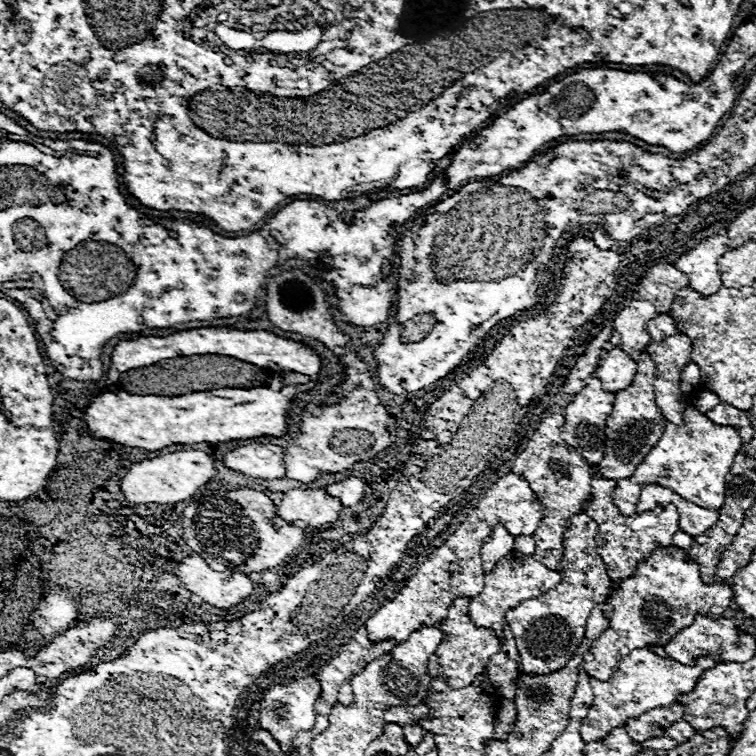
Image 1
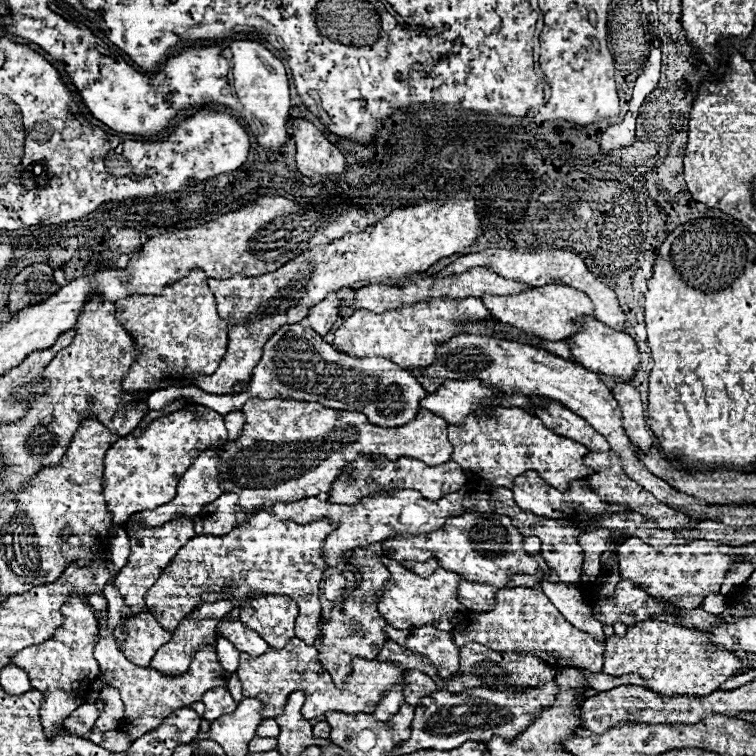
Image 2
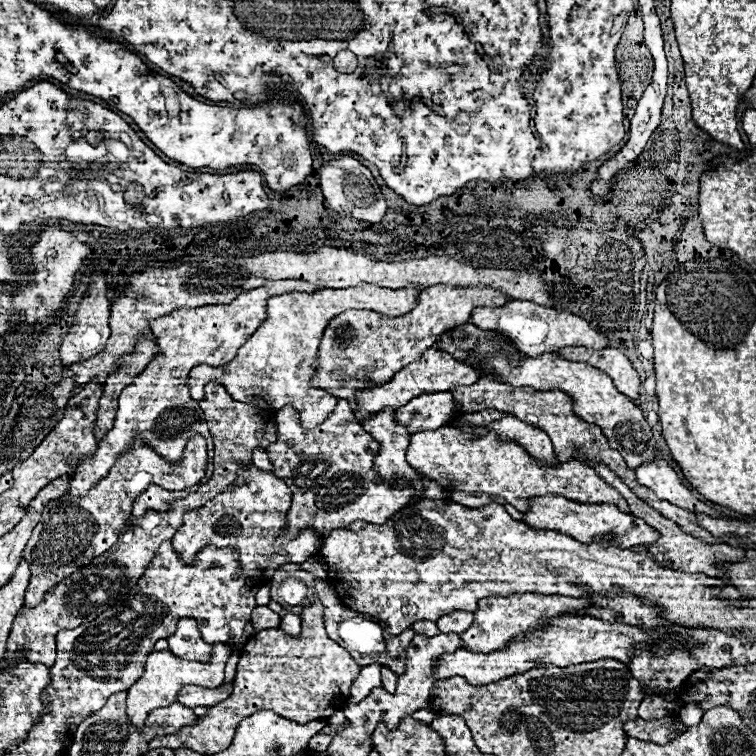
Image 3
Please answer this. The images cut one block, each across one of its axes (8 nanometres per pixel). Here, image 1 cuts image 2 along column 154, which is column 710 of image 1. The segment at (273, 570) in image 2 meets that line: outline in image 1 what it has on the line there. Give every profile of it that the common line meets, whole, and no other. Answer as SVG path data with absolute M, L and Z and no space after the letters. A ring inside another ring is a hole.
M668 546L668 548L656 548L652 550L652 556L640 562L636 566L636 574L632 578L624 580L618 588L618 592L612 596L612 600L606 604L606 616L610 618L610 628L596 638L592 644L592 650L588 650L588 656L584 656L584 668L590 676L598 680L606 680L616 672L616 664L628 656L636 648L646 648L646 644L656 642L658 646L664 646L676 632L690 626L694 622L696 614L704 614L710 618L720 618L722 612L730 606L732 600L732 588L724 580L716 580L712 584L704 584L700 576L698 564L686 554L686 550Z

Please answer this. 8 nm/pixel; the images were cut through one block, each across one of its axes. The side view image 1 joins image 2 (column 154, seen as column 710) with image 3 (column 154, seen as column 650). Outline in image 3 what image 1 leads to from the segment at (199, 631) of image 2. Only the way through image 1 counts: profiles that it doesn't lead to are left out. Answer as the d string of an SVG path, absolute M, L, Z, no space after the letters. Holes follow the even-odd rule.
M214 644L214 652L212 652L212 658L208 662L182 660L182 658L174 656L170 650L152 652L148 656L144 674L128 690L128 718L132 720L132 724L136 728L142 728L144 718L150 714L150 710L160 708L160 706L170 706L172 702L176 702L176 696L178 696L180 688L186 686L186 684L196 684L196 686L204 686L204 688L222 686L222 682L224 682L224 666L226 666L226 660L228 660L230 654L232 654L232 650L230 650L228 644Z

